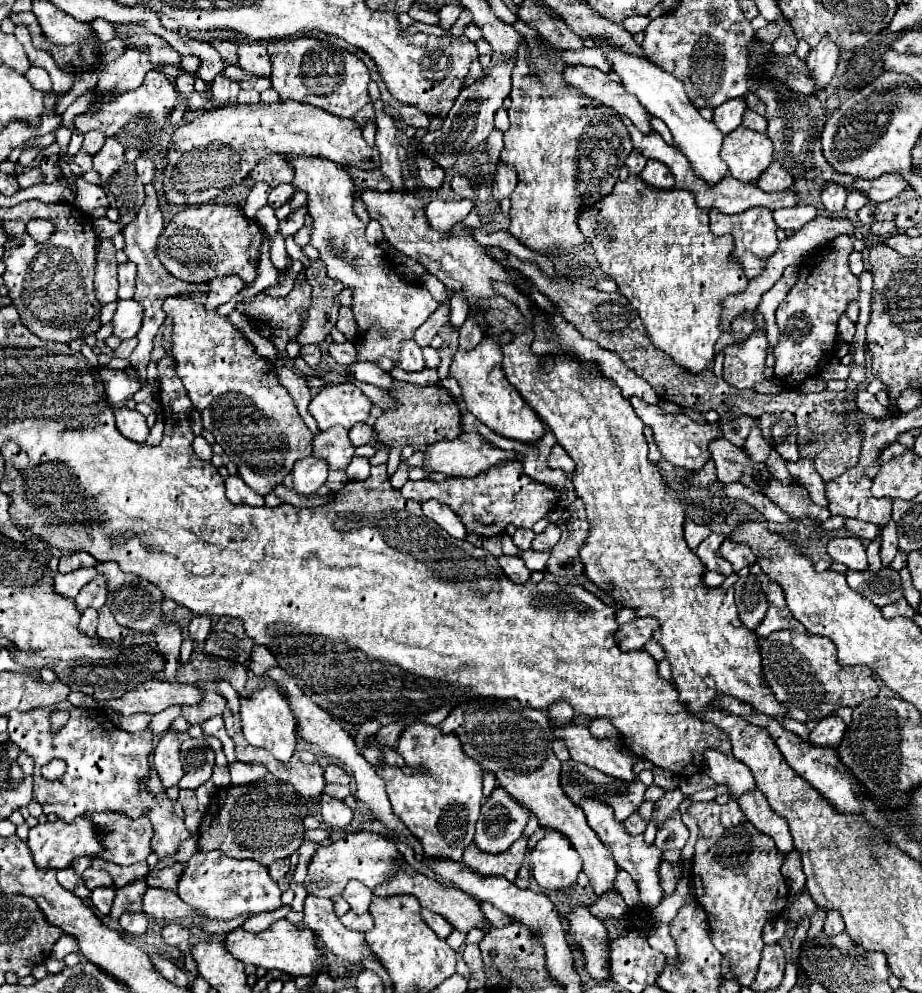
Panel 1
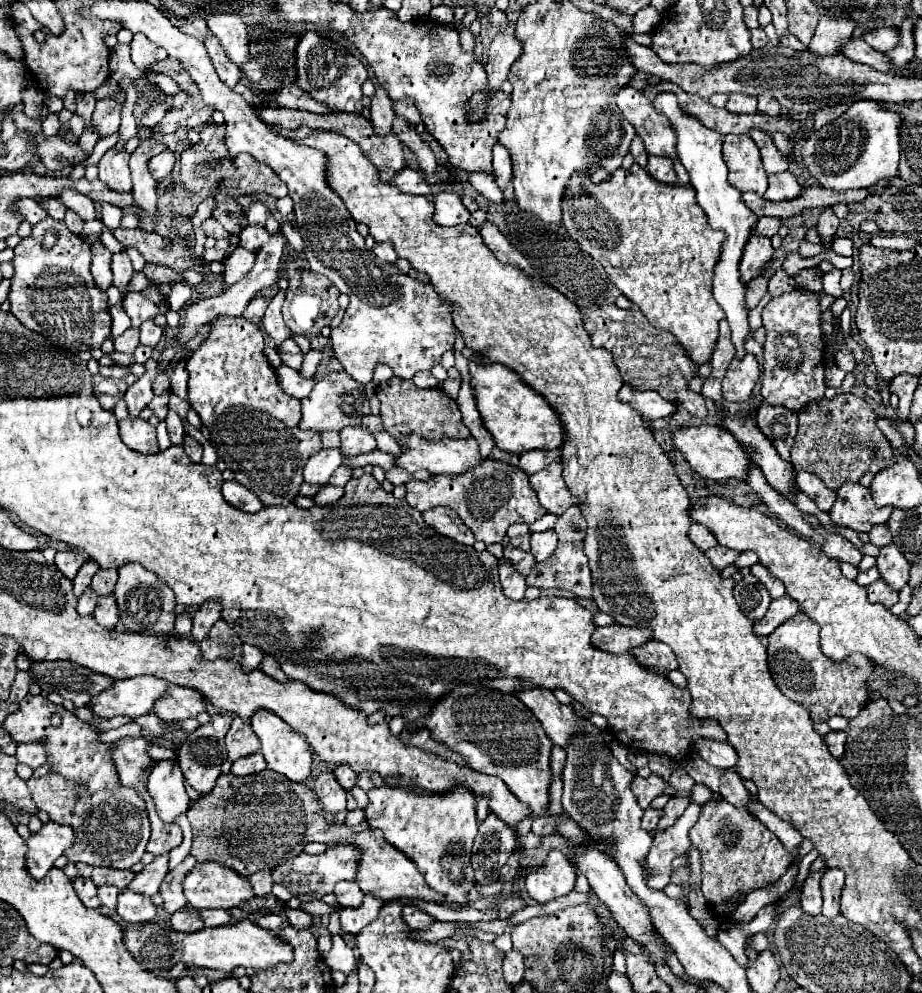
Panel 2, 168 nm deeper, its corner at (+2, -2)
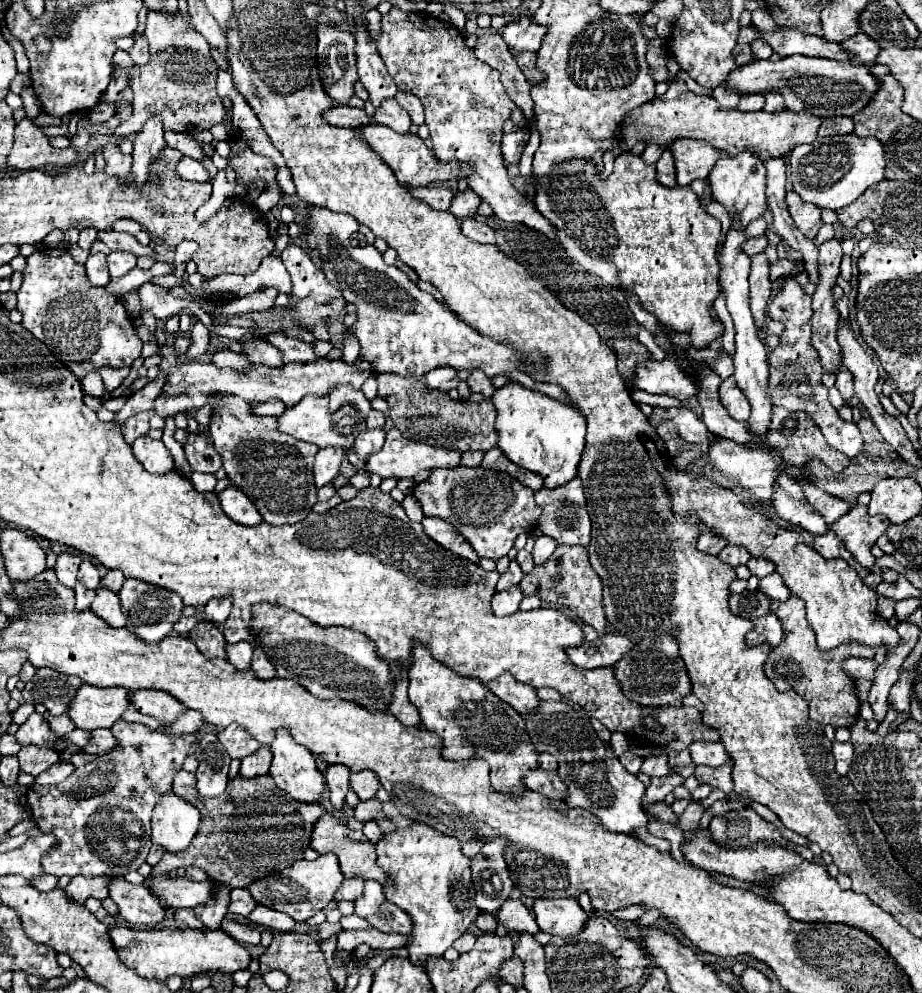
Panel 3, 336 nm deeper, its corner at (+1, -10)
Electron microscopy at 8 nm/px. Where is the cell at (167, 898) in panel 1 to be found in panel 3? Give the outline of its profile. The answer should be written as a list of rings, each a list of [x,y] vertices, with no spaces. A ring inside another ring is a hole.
[[[224,919],[222,923],[224,931],[234,937],[236,941],[240,943],[246,943],[246,945],[258,945],[260,943],[260,929],[258,927],[250,927],[250,925],[242,925],[242,923],[236,923],[232,919]]]

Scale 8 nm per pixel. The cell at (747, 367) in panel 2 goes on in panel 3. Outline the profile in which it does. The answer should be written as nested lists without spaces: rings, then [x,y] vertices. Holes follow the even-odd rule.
[[[728,377],[720,385],[720,401],[736,421],[746,421],[750,417],[750,403],[744,397],[744,393],[736,387],[734,377]]]

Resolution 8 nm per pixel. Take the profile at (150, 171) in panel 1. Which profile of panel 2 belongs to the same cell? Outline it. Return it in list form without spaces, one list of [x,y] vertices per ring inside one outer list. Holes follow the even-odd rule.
[[[163,151],[159,155],[155,155],[153,159],[149,159],[147,163],[147,169],[151,173],[151,177],[155,177],[157,181],[167,177],[171,171],[173,171],[173,163],[175,163],[175,157],[171,151]]]

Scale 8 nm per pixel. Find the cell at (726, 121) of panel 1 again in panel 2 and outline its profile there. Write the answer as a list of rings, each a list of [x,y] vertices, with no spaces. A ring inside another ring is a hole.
[[[731,95],[725,109],[729,113],[735,113],[735,115],[741,115],[741,113],[757,113],[757,99],[755,97],[749,97],[749,95]]]

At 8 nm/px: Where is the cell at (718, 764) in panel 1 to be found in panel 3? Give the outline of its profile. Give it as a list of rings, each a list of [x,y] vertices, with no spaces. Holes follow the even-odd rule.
[[[696,741],[688,747],[692,761],[696,765],[710,765],[710,767],[720,767],[724,763],[728,763],[728,753],[724,749],[724,745],[718,743],[708,743],[708,741]]]

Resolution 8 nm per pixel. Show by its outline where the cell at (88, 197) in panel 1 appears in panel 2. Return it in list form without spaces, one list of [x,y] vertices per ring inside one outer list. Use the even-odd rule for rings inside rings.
[[[101,203],[101,219],[109,229],[117,229],[123,211],[119,207],[111,207],[111,203]]]

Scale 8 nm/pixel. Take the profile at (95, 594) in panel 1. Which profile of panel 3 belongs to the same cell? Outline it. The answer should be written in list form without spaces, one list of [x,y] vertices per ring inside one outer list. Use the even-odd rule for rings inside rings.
[[[108,571],[106,577],[100,581],[104,587],[108,587],[110,591],[118,593],[122,589],[122,583],[124,583],[124,575],[120,571]]]

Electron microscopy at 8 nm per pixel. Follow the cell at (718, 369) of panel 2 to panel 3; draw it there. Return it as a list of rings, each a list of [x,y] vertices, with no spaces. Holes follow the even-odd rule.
[[[672,357],[660,361],[638,363],[634,371],[634,387],[654,395],[670,395],[676,399],[688,399],[696,395],[696,381],[690,371],[680,371],[680,365]]]

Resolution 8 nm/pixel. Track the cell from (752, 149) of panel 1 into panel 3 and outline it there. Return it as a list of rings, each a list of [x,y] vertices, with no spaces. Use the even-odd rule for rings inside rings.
[[[742,151],[738,157],[726,157],[722,153],[722,159],[718,159],[716,167],[708,175],[708,183],[710,183],[710,189],[712,189],[712,197],[720,205],[724,205],[730,215],[738,215],[738,219],[740,219],[738,227],[740,229],[746,227],[752,219],[766,213],[764,163],[760,163],[760,159],[756,159],[756,155],[752,155],[750,151]]]

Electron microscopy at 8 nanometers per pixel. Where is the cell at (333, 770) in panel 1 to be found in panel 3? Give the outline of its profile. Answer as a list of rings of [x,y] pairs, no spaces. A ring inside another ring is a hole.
[[[360,771],[360,773],[352,773],[350,775],[350,787],[356,791],[356,795],[362,801],[366,801],[366,799],[372,799],[382,785],[380,785],[376,773],[372,773],[372,771]]]

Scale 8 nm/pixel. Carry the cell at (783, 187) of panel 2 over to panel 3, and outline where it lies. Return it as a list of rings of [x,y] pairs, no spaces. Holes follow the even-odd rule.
[[[788,191],[786,195],[786,205],[788,205],[788,211],[796,223],[796,227],[808,237],[814,241],[818,229],[822,227],[822,217],[820,217],[820,209],[804,203],[794,191]]]

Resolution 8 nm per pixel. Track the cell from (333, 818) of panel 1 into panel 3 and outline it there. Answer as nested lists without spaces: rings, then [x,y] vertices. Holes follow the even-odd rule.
[[[328,765],[324,777],[326,777],[328,791],[330,791],[330,803],[332,803],[334,809],[340,811],[344,797],[348,793],[348,787],[350,787],[350,771],[348,771],[348,767]]]

